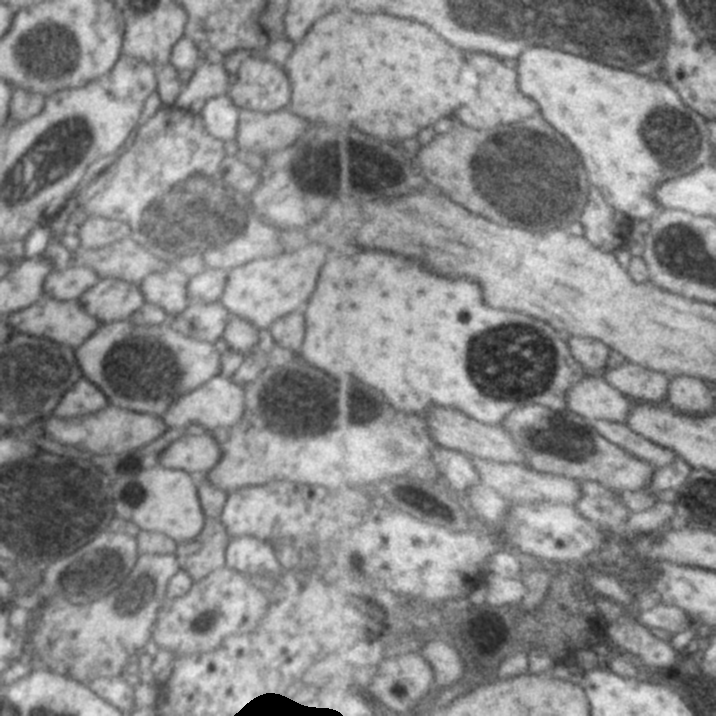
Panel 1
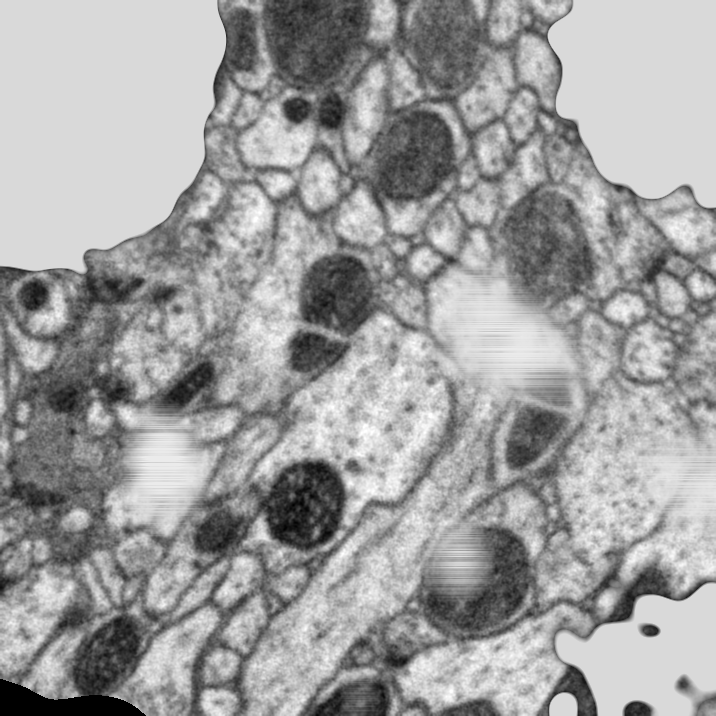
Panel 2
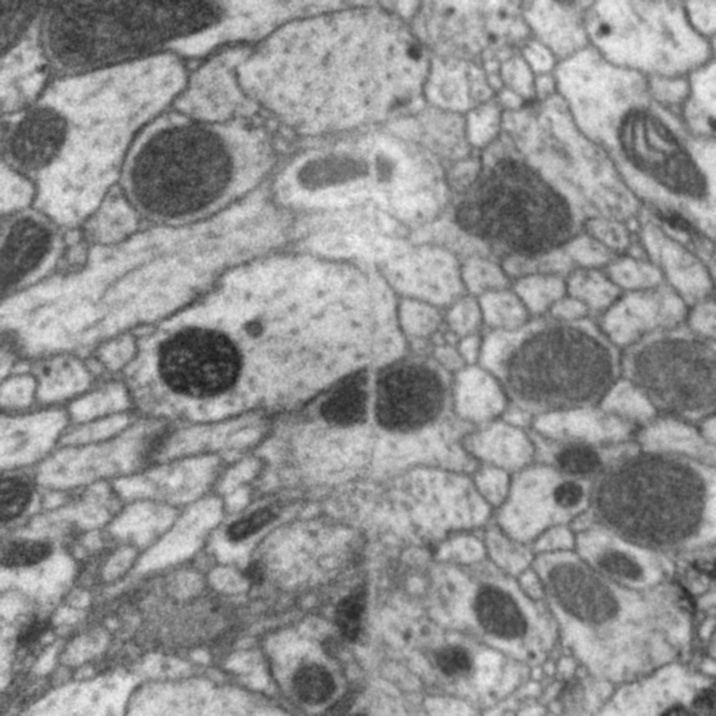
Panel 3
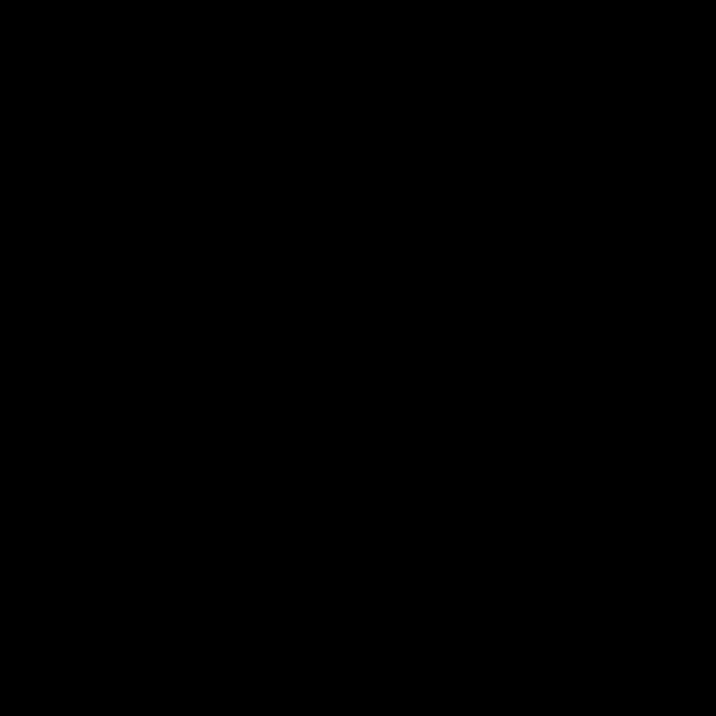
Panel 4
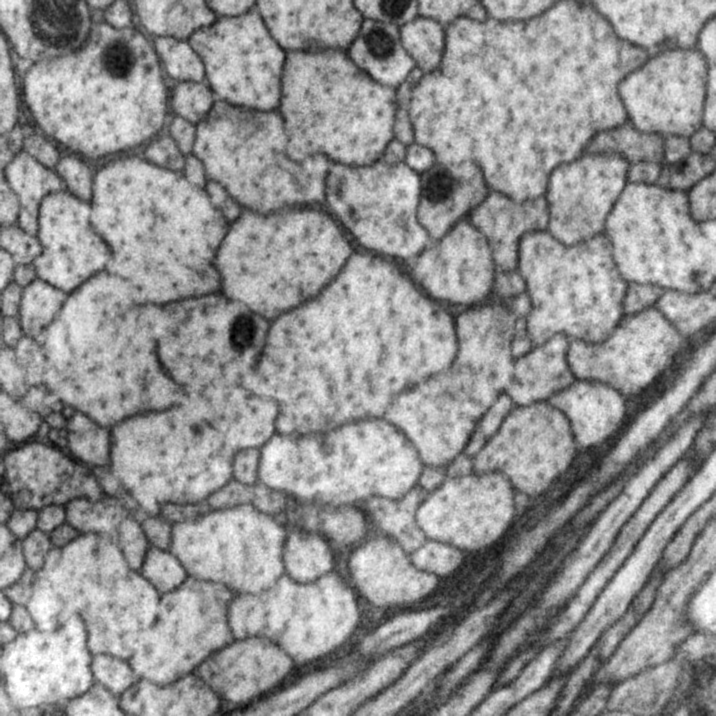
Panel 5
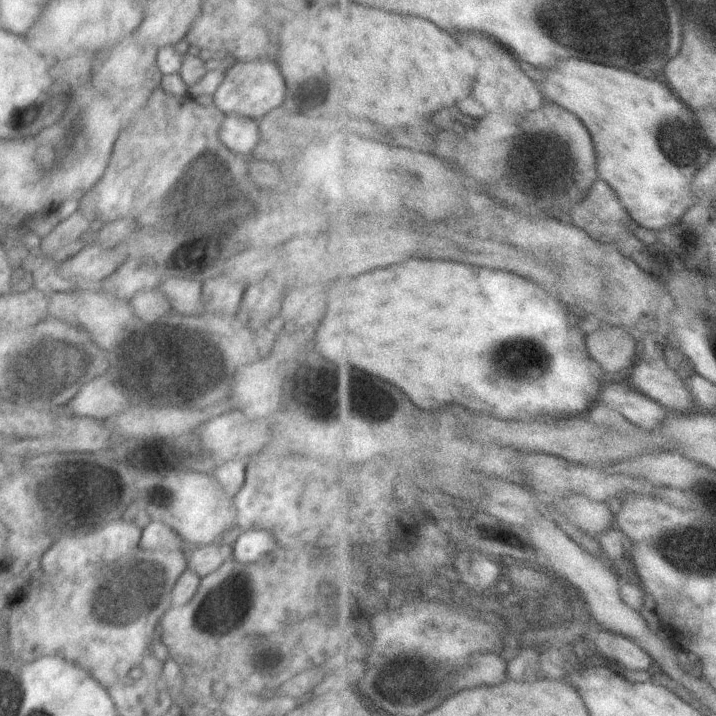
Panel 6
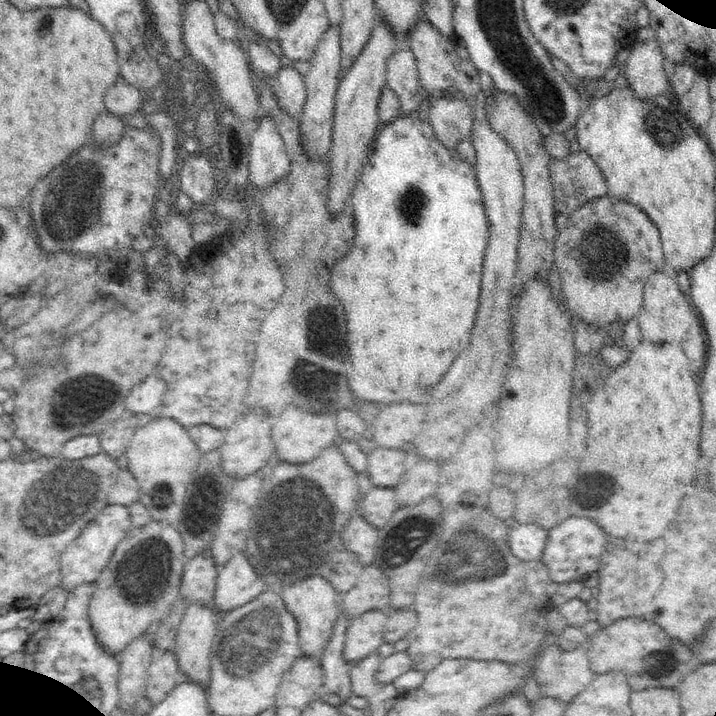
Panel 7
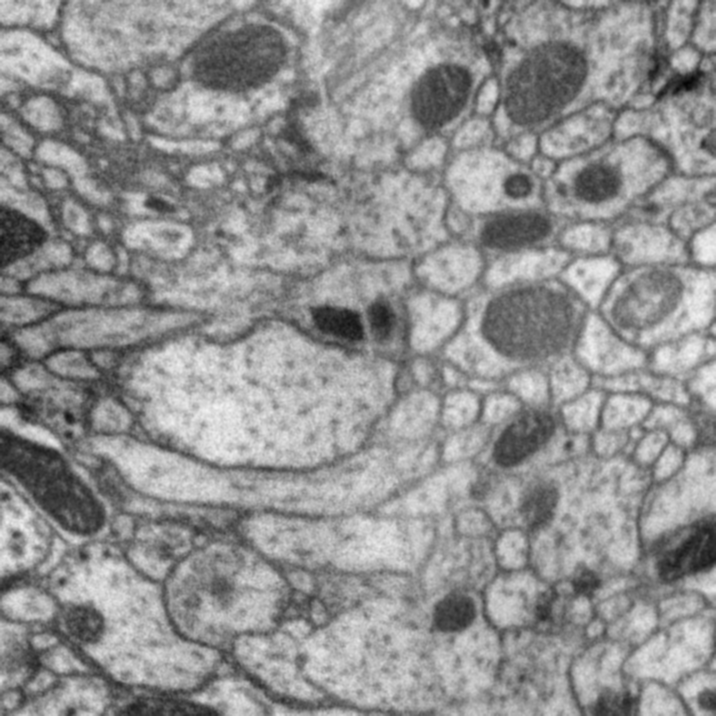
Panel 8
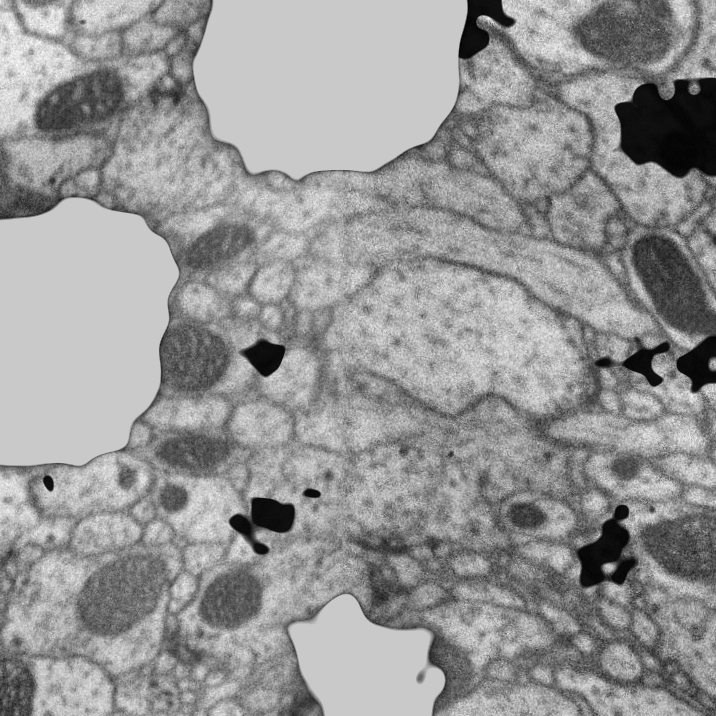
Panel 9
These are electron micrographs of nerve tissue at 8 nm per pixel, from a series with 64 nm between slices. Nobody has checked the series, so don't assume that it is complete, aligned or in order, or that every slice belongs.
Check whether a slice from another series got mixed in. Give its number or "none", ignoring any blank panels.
5

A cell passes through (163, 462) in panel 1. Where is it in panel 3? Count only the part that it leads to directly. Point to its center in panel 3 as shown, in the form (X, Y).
(501, 446)

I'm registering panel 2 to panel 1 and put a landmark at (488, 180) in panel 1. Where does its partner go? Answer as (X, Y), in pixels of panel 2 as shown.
(486, 537)

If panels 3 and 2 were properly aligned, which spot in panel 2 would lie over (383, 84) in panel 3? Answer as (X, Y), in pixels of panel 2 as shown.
(626, 419)

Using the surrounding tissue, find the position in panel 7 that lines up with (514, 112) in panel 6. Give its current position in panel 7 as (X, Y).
(641, 292)

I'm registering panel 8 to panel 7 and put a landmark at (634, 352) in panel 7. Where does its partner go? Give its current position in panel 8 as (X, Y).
(312, 631)

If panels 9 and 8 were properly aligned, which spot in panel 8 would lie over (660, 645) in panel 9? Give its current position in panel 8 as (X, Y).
(7, 133)

